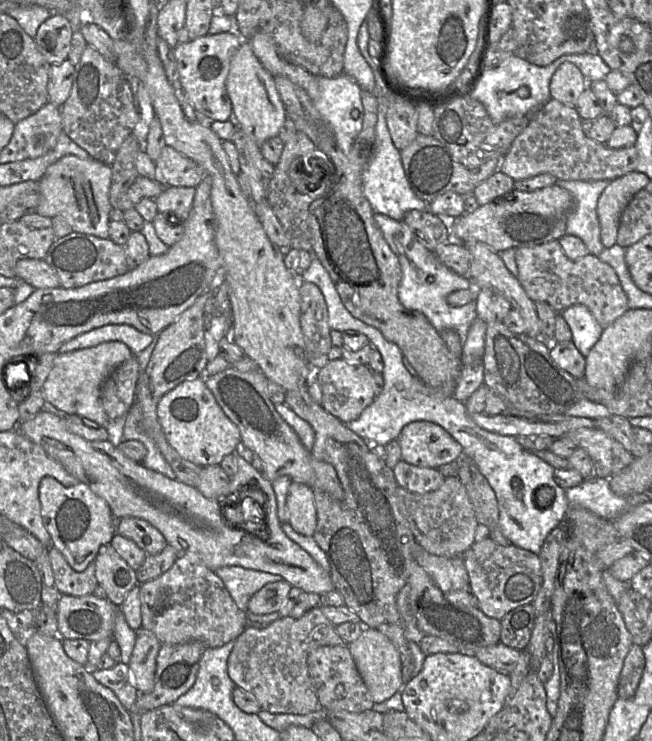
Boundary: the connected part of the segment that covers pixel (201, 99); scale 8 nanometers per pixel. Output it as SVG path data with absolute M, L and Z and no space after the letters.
M230 32L206 34L174 48L180 83L188 102L206 123L234 120L232 104L226 89L234 53L241 43L240 37Z

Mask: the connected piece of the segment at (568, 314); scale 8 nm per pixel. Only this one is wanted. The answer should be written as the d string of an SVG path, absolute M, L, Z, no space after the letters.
M574 304L561 311L569 325L572 341L585 357L601 337L603 326L592 311L583 304Z

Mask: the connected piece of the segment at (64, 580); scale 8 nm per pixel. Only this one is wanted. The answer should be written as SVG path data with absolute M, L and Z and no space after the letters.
M56 548L48 549L55 585L61 595L85 596L92 594L98 586L95 577L95 562L83 572L76 572Z

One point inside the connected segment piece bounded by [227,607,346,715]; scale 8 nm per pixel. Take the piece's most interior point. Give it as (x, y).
(271, 663)

